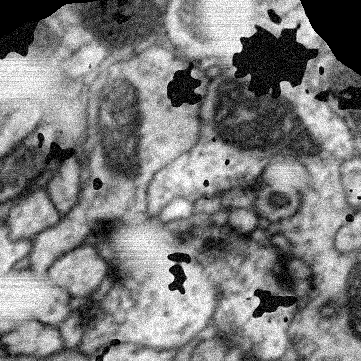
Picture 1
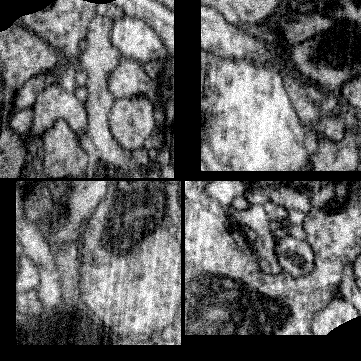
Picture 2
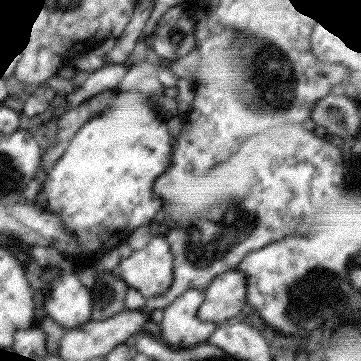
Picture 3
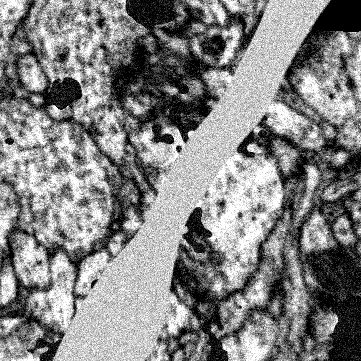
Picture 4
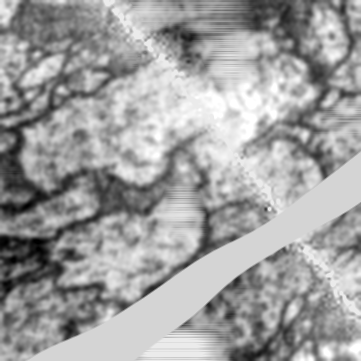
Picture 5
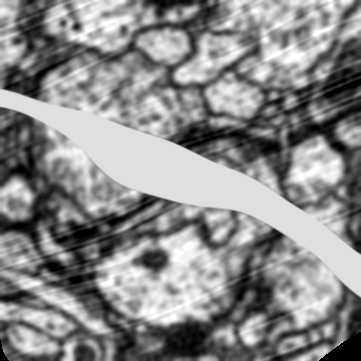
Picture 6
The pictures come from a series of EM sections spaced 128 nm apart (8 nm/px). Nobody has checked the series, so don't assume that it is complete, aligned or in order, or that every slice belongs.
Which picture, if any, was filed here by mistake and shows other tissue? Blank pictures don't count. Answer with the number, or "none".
5

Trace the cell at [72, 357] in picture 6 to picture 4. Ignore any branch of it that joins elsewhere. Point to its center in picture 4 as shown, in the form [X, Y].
[217, 48]

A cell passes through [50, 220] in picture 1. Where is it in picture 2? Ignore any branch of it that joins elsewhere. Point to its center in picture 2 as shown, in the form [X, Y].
[64, 159]

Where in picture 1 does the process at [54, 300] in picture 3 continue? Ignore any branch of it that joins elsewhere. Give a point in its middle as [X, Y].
[30, 338]

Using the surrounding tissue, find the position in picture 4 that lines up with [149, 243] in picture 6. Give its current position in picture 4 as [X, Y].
[148, 160]

